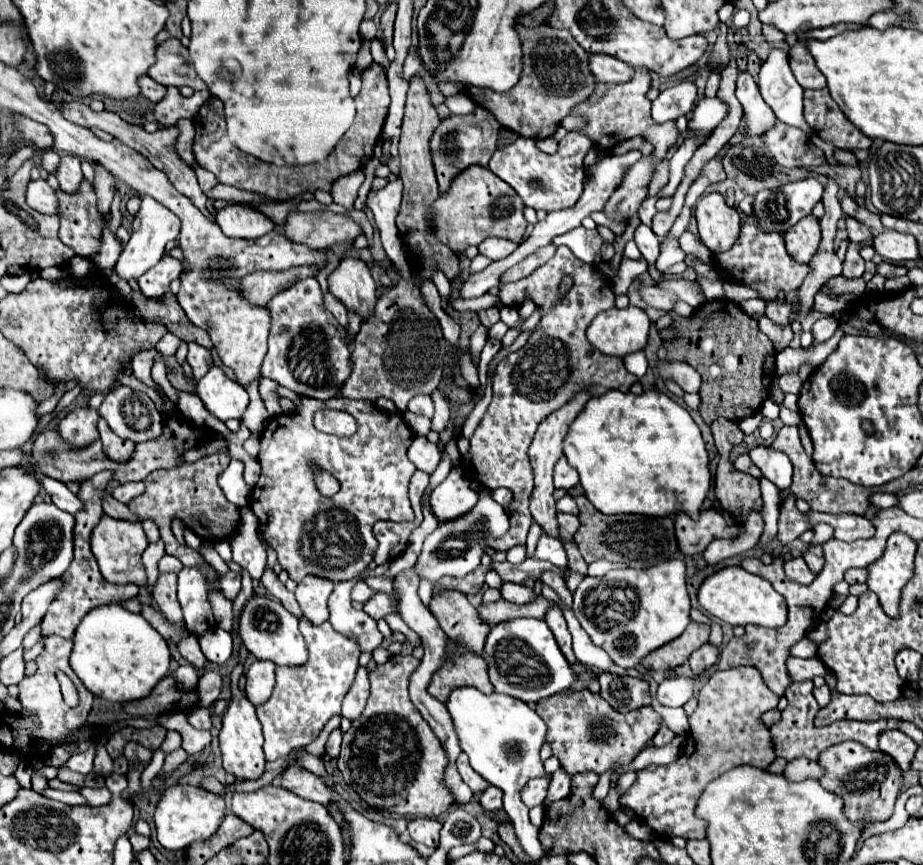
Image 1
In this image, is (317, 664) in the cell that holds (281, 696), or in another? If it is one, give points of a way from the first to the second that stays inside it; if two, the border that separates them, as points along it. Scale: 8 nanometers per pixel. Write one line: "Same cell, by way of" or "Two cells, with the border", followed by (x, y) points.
Same cell, by way of (301, 676)

